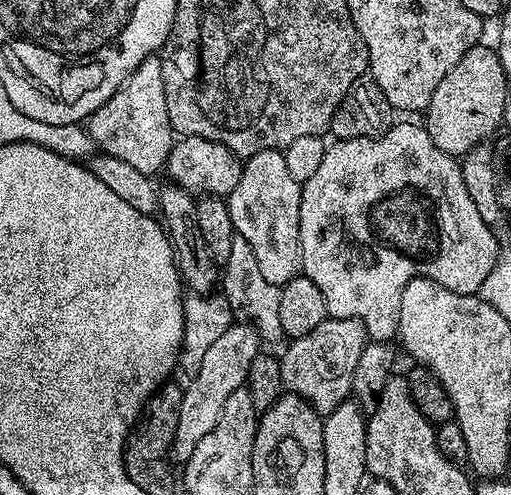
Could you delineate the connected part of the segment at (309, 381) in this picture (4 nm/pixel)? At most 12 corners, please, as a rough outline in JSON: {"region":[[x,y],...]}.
{"region":[[326,318],[281,352],[282,386],[321,416],[351,398],[368,342]]}

